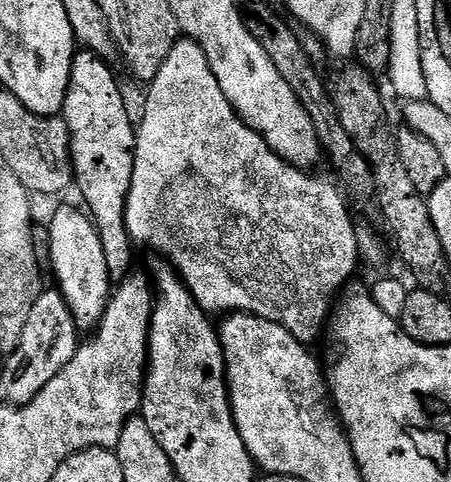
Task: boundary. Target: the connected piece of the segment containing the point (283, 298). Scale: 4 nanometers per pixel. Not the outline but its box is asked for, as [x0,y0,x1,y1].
[124,38,358,346]

